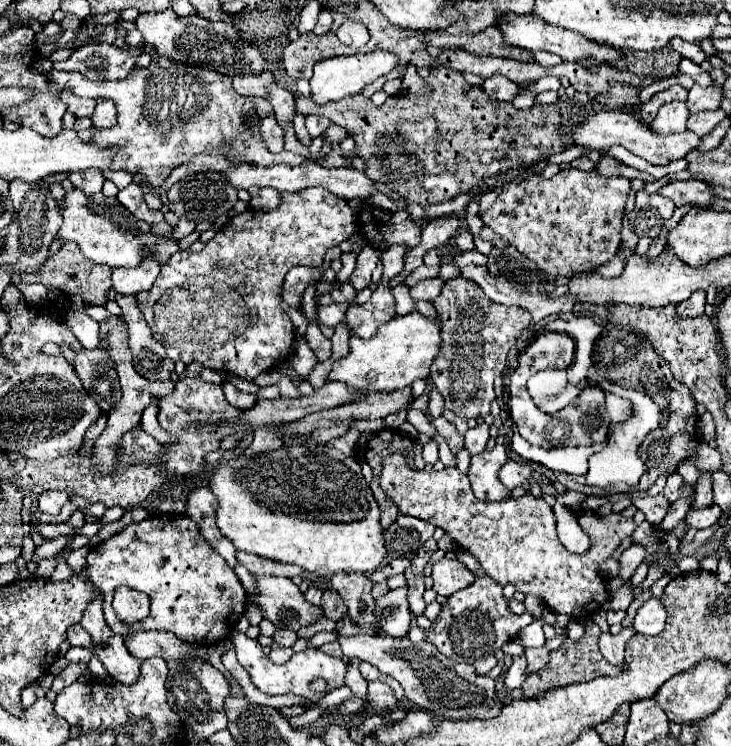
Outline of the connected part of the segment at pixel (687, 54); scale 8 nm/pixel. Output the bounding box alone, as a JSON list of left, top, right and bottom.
[671,38,707,64]

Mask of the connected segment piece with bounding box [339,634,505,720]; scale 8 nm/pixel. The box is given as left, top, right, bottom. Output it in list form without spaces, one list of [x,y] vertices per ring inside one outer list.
[[[357,634],[357,636],[339,636],[339,644],[345,656],[349,658],[359,658],[365,660],[373,666],[379,668],[379,672],[395,678],[403,690],[405,696],[417,704],[421,710],[429,712],[435,718],[451,718],[451,720],[471,720],[471,718],[495,718],[499,716],[499,712],[503,710],[503,700],[497,698],[495,692],[495,680],[491,680],[489,676],[479,676],[475,672],[475,668],[471,668],[471,664],[455,664],[451,662],[447,656],[443,656],[435,644],[431,642],[421,642],[421,644],[413,644],[409,638],[391,638],[391,636],[377,636],[377,634]]]

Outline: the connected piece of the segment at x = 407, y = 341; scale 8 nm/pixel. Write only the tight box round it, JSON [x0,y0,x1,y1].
[327,312,439,392]

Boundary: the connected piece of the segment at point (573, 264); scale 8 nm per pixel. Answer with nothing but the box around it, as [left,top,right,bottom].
[479,168,629,276]

